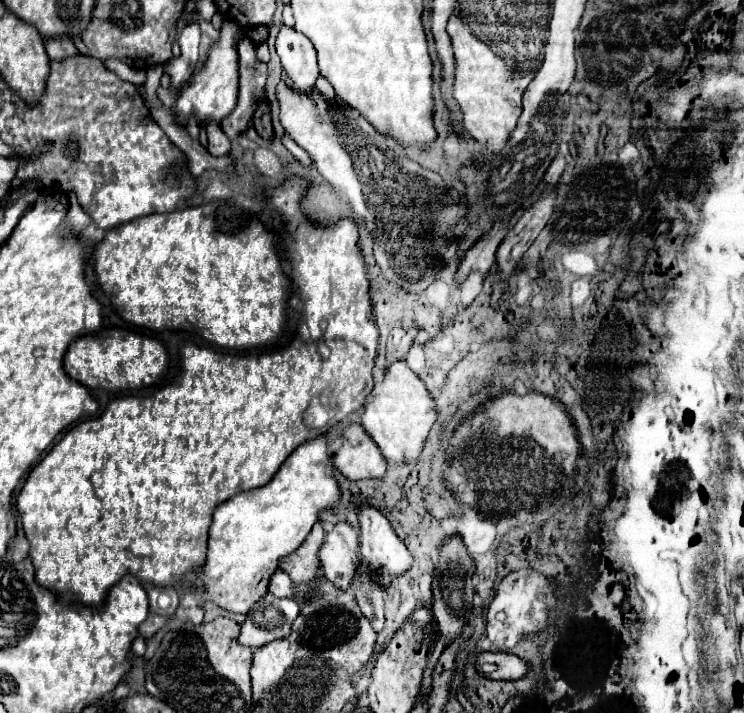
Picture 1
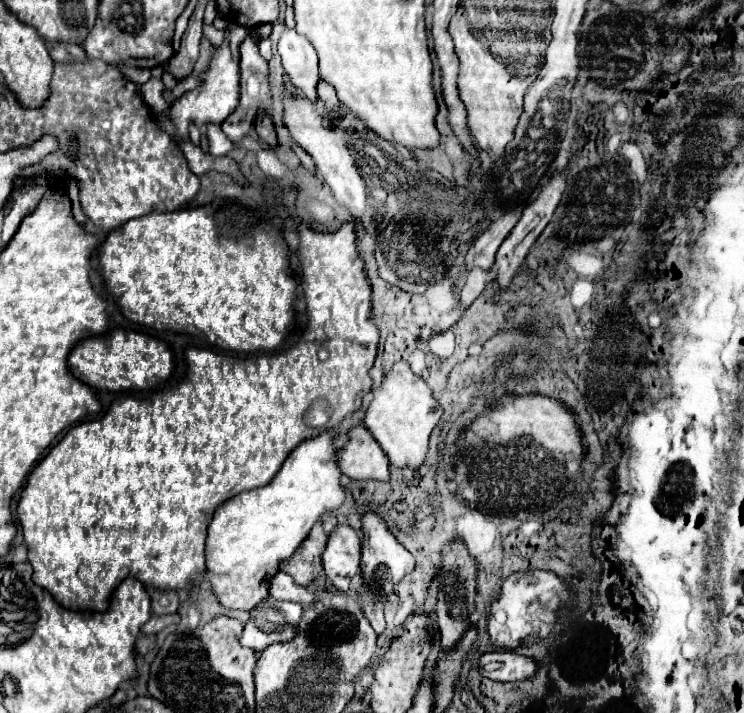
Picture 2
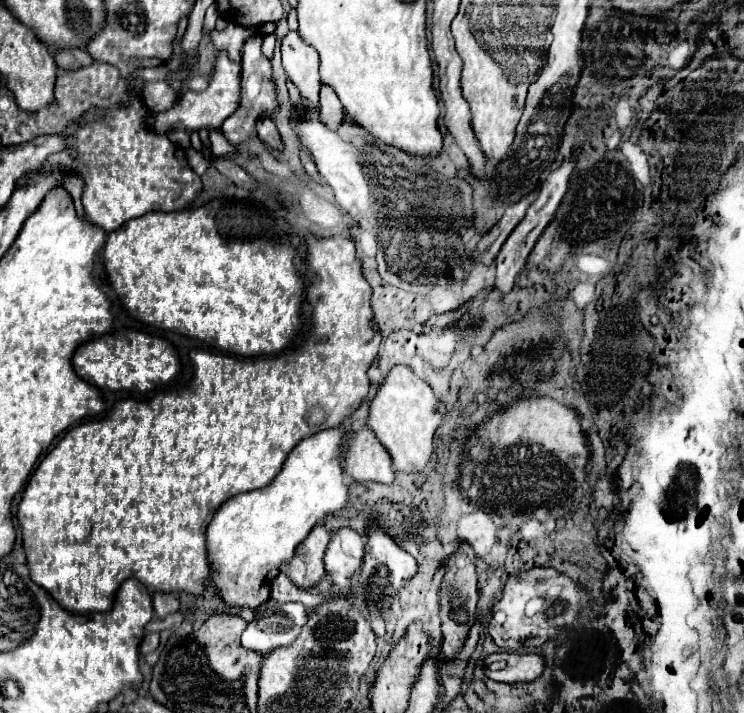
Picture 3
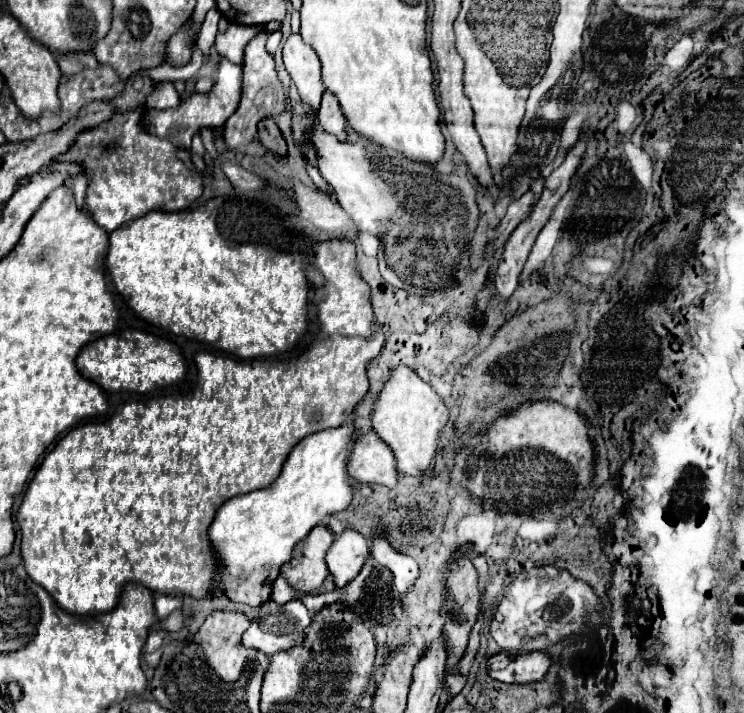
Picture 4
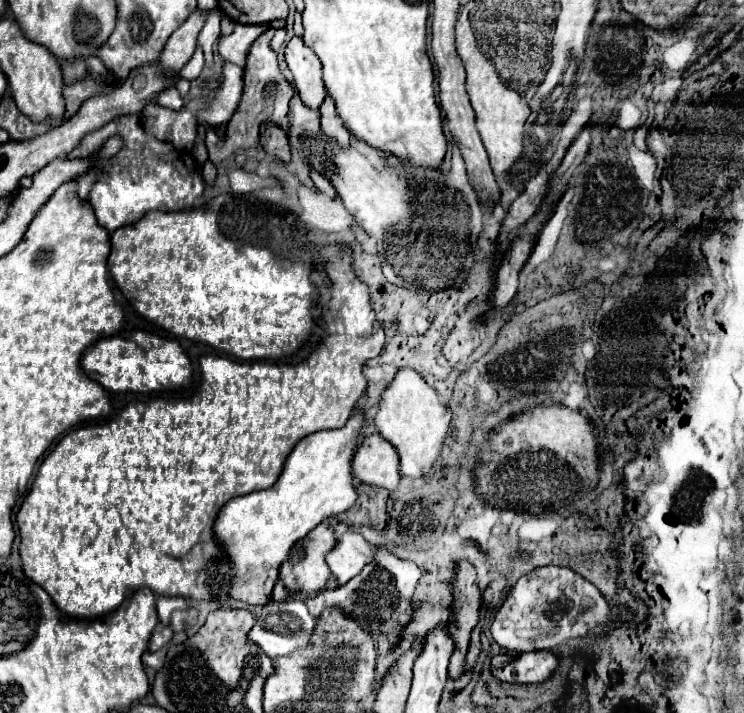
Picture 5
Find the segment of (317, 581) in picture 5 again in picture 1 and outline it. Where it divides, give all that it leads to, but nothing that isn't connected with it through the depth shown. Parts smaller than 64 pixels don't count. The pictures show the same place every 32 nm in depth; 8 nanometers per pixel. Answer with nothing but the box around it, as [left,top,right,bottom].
[280,522,324,584]

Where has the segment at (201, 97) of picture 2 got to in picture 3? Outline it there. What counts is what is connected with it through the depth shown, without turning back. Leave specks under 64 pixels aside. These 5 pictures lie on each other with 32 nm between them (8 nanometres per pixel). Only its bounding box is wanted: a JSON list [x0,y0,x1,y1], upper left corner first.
[150,52,242,148]

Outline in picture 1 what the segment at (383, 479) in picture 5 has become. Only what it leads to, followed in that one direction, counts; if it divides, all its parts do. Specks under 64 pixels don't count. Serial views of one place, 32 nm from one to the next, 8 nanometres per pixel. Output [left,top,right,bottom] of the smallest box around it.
[334,424,388,480]

